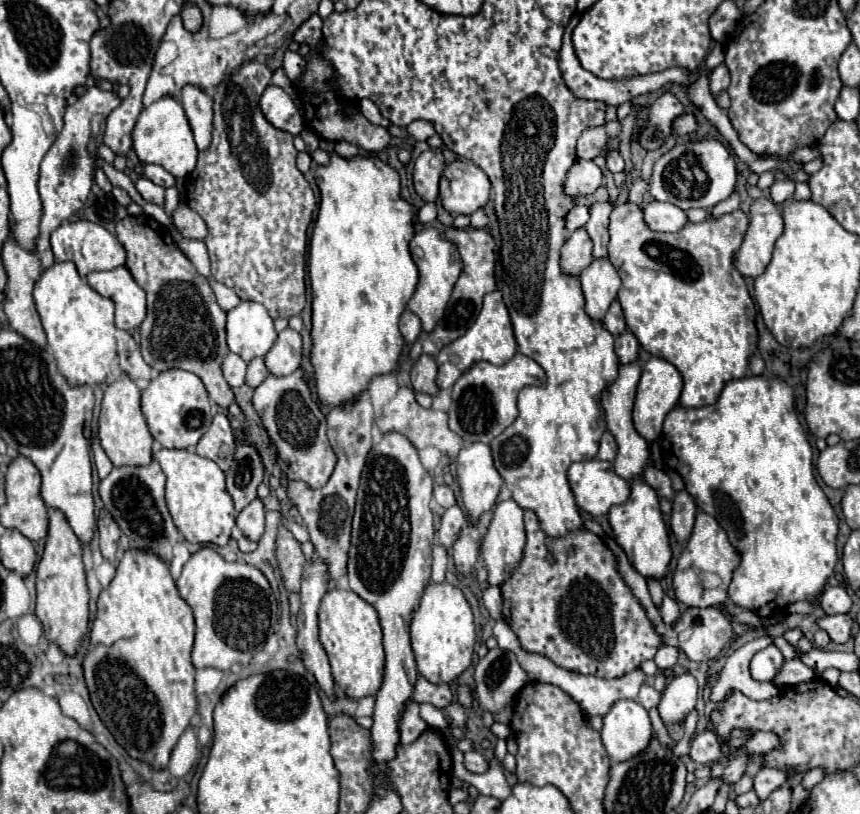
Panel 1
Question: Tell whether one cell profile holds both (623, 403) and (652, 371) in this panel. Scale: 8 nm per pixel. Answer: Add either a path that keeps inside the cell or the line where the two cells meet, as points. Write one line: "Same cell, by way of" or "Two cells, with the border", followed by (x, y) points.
Two cells, with the border (642, 364), (641, 379), (637, 386), (632, 419), (635, 430), (650, 443)

